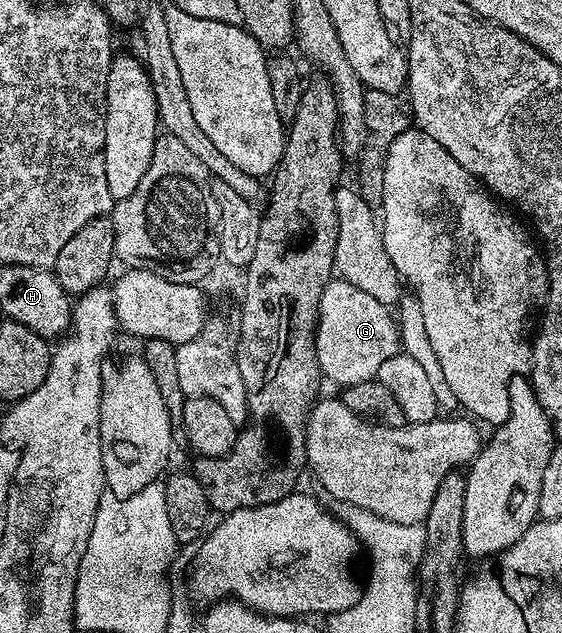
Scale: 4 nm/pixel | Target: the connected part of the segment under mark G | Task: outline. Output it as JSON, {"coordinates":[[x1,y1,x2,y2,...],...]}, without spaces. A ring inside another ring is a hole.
{"coordinates":[[332,279,325,287,315,327,315,354,324,378,346,387,378,378,381,363,400,352,400,333,392,310,365,295,361,287,342,279]]}

